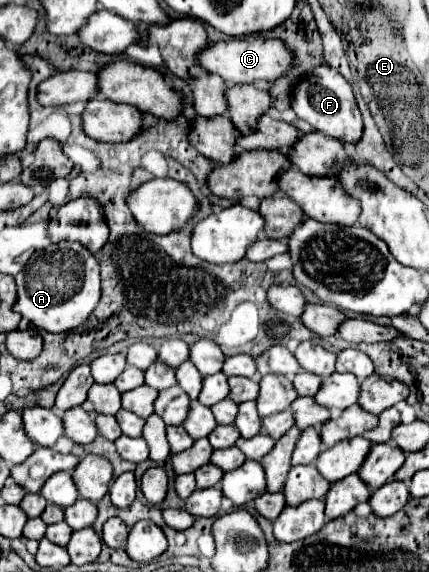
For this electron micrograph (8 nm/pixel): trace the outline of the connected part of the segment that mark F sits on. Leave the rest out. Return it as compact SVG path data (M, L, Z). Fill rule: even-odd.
M328 65L316 67L304 81L300 81L292 99L292 107L300 119L308 121L316 131L324 135L338 137L344 143L358 143L362 139L364 125L362 125L362 115L356 105L352 87L336 69Z

